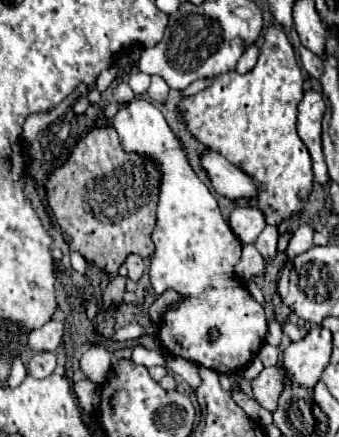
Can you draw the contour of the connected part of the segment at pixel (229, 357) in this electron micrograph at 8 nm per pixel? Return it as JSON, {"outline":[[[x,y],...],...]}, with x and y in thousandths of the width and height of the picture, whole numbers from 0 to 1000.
{"outline":[[[398,224],[369,247],[357,247],[333,270],[333,293],[351,307],[357,334],[369,348],[398,348],[440,362],[475,394],[469,462],[463,462],[463,517],[451,531],[457,577],[445,590],[440,636],[457,673],[481,673],[493,659],[516,659],[534,673],[534,686],[499,700],[475,728],[469,778],[481,778],[487,801],[504,815],[546,819],[581,838],[622,842],[646,856],[711,851],[770,801],[788,764],[788,728],[776,700],[735,673],[711,636],[693,627],[693,604],[711,590],[711,554],[658,503],[634,449],[617,430],[581,407],[563,389],[546,343],[481,261],[428,224]]]}

